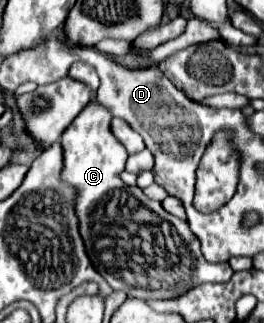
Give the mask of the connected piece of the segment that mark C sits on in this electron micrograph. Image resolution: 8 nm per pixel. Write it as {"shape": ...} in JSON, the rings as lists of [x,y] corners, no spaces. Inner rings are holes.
{"shape":[[[89,103],[77,117],[71,127],[63,133],[61,147],[63,147],[63,171],[61,179],[75,191],[75,215],[79,219],[79,233],[87,247],[87,255],[93,267],[103,275],[103,279],[115,289],[125,291],[129,297],[139,299],[173,299],[185,293],[189,287],[213,281],[229,281],[233,271],[229,263],[209,263],[203,259],[199,239],[191,233],[185,221],[169,215],[167,211],[157,207],[157,203],[129,203],[125,183],[121,181],[121,171],[125,169],[127,151],[125,147],[113,137],[111,129],[111,113],[99,105]]]}

